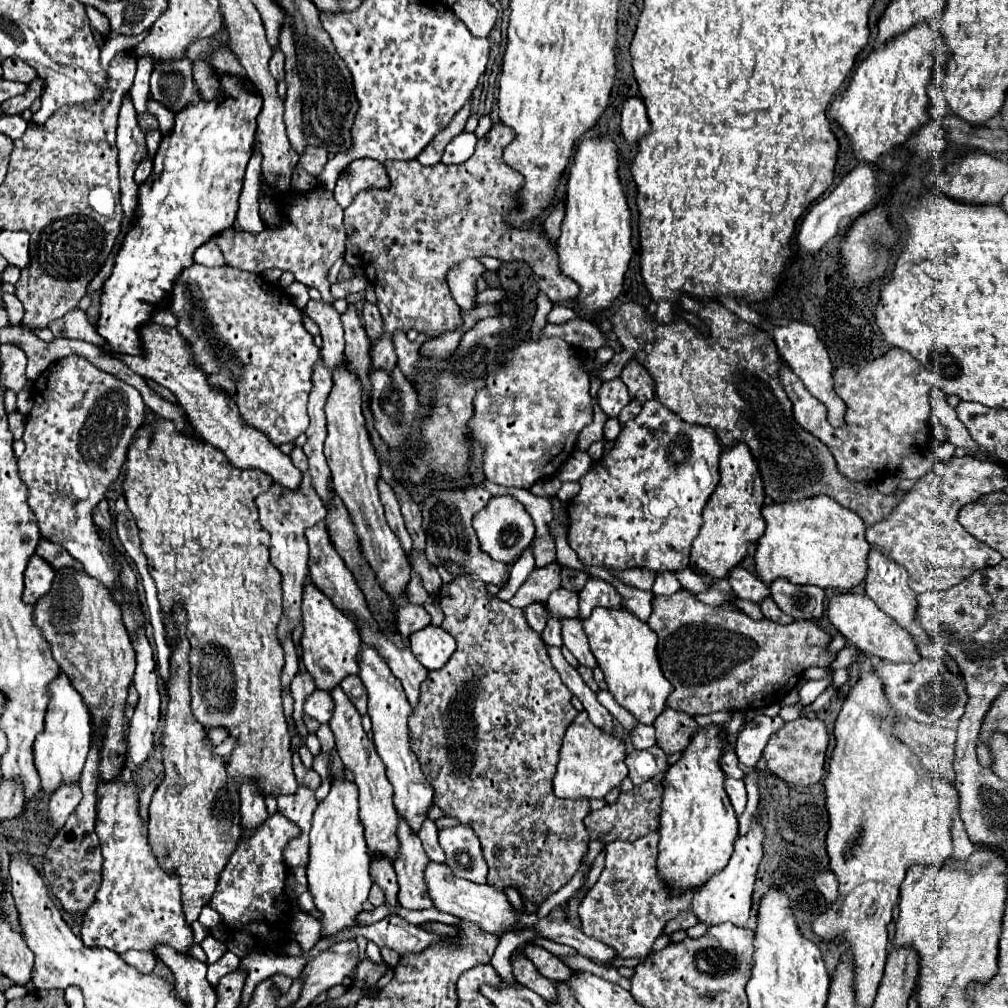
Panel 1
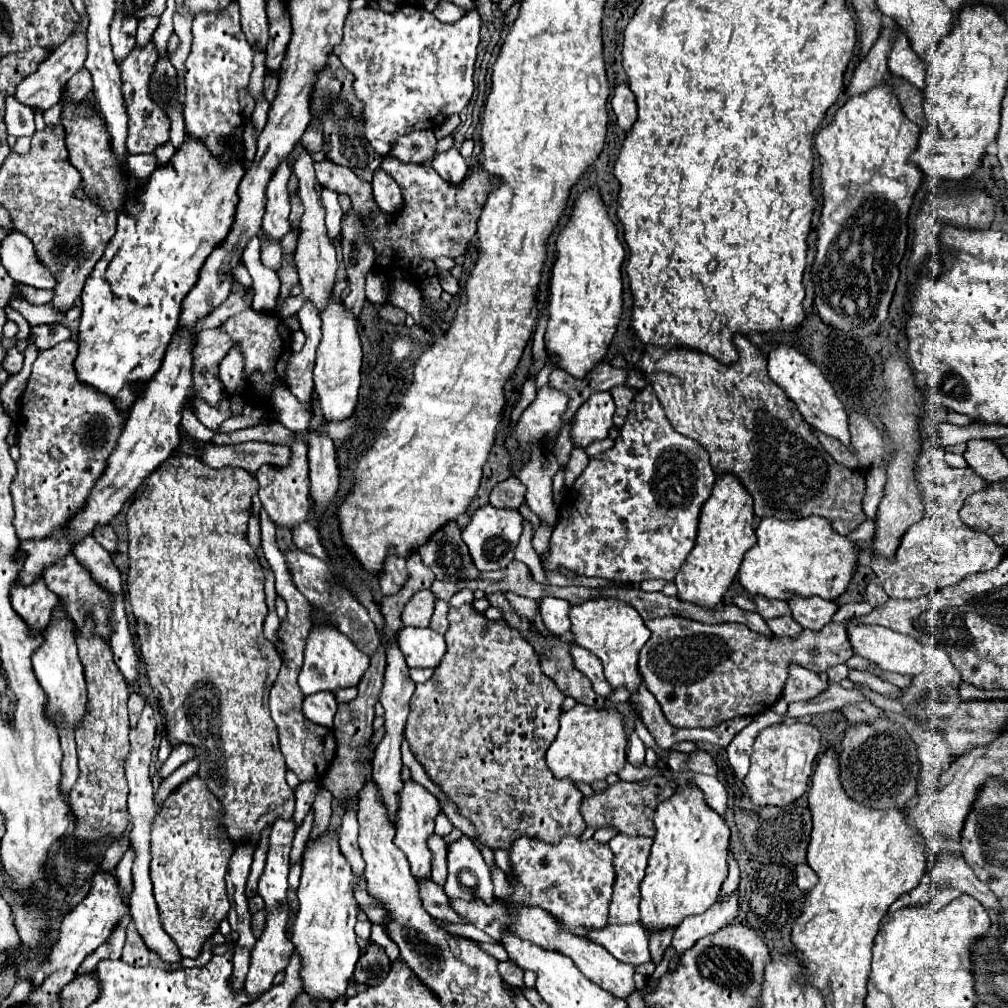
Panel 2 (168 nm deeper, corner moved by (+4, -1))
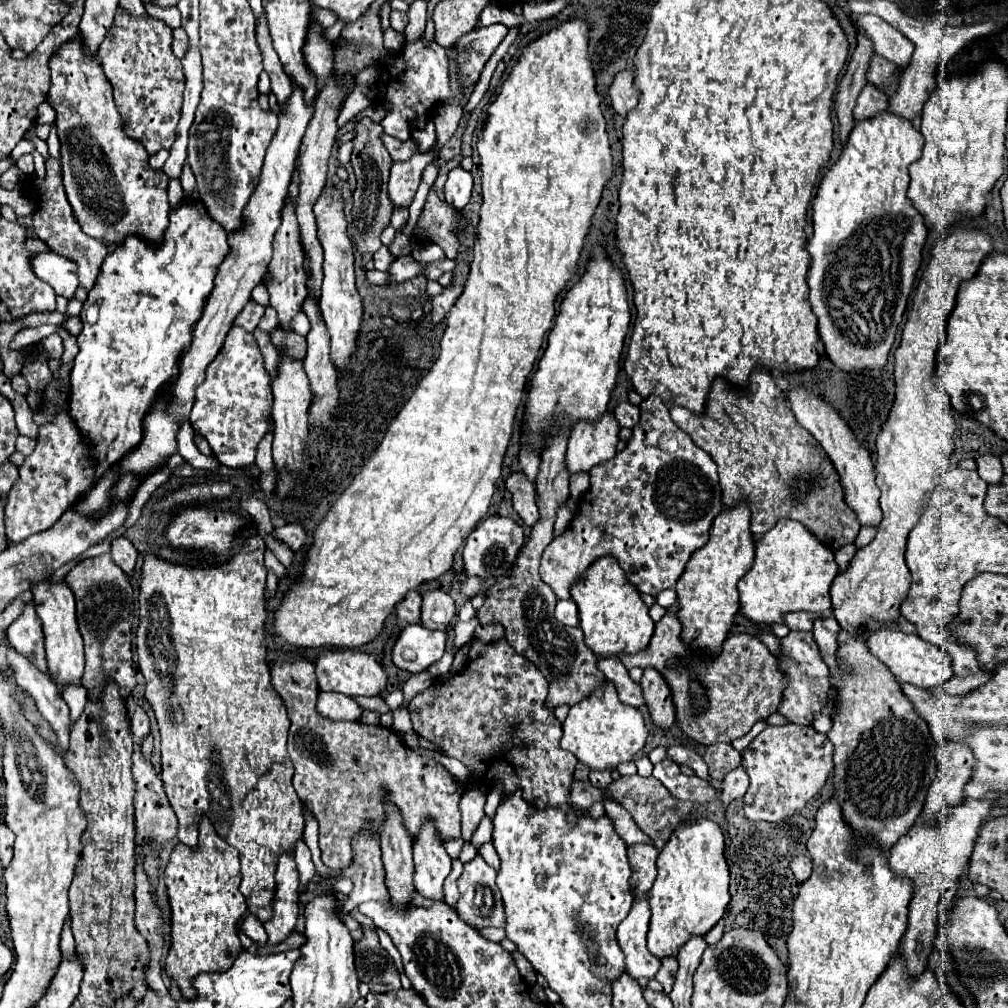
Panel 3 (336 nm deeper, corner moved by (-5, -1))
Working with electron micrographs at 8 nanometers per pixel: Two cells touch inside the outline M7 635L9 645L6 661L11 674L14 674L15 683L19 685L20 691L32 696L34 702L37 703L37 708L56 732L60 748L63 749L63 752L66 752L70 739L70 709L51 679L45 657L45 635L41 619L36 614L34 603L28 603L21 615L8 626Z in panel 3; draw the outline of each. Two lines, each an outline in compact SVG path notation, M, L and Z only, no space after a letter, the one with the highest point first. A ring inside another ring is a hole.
M28 603L21 615L8 626L7 635L9 644L14 646L16 652L51 678L45 657L45 635L34 603Z
M11 644L8 645L6 661L20 691L32 696L37 708L56 732L60 748L66 752L69 746L71 721L70 709L61 697L61 692L51 678L47 678L30 660L16 652Z

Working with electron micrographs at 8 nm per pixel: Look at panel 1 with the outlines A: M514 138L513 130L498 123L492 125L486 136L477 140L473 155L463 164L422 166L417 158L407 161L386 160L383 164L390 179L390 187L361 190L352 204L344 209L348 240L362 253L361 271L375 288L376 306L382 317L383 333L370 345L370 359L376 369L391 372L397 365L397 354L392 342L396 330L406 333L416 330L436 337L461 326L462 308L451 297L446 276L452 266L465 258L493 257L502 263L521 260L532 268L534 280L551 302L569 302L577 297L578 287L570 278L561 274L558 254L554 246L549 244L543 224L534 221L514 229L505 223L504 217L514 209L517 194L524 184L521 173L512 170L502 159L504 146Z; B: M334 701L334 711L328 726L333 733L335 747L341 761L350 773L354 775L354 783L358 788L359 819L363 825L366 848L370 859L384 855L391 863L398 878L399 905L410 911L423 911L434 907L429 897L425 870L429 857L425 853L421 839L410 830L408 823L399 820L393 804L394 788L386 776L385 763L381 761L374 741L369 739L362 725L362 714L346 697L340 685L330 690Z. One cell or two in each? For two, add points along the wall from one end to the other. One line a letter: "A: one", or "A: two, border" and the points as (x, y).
A: one
B: two, border (399, 820), (397, 822), (397, 841), (399, 847), (396, 860), (393, 862)

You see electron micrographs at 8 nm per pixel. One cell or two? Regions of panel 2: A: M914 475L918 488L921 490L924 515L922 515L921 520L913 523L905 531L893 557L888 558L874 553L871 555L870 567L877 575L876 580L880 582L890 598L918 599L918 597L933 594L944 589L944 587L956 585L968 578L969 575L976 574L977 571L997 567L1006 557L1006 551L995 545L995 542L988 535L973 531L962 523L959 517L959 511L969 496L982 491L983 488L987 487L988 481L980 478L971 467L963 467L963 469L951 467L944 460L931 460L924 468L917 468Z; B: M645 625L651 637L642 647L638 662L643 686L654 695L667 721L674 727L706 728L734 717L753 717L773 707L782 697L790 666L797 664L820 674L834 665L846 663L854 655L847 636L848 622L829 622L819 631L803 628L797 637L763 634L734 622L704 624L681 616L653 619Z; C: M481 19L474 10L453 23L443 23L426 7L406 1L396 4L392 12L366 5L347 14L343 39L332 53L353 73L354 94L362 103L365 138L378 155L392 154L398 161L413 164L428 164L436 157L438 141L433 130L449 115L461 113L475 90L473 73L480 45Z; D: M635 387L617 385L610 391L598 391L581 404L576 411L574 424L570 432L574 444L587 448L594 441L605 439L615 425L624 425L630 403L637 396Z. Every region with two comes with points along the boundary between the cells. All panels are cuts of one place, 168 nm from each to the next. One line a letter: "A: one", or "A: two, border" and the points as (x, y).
A: one
B: one
C: two, border (432, 130), (420, 129), (405, 134), (392, 147), (392, 153)
D: two, border (610, 391), (615, 405), (612, 416), (614, 424)

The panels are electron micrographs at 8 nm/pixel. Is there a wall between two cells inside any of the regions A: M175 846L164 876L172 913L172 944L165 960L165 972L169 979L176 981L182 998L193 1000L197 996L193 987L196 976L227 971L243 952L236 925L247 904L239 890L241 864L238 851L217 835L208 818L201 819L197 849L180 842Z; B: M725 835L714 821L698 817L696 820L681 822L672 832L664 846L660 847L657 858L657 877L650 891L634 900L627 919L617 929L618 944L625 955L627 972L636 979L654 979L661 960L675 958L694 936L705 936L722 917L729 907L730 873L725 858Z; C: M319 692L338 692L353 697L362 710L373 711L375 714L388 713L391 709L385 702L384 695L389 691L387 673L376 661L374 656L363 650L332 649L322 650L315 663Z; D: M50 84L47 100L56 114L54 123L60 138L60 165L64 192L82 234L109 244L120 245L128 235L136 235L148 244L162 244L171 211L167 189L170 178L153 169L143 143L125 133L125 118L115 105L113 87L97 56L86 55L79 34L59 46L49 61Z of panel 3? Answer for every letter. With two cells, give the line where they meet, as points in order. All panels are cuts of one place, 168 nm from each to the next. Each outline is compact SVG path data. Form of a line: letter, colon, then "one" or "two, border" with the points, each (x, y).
A: one
B: two, border (649, 892), (647, 901), (650, 909), (650, 918), (646, 933), (646, 946), (660, 960)
C: two, border (383, 696), (355, 696), (353, 698)
D: one

